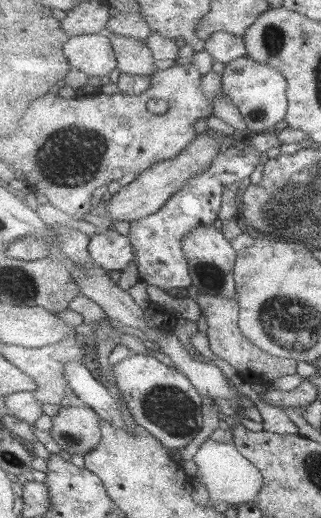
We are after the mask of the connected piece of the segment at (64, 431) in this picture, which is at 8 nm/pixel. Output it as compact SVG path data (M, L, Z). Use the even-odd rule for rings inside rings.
M63 406L53 417L51 435L69 454L81 456L93 451L101 443L101 420L92 408Z

